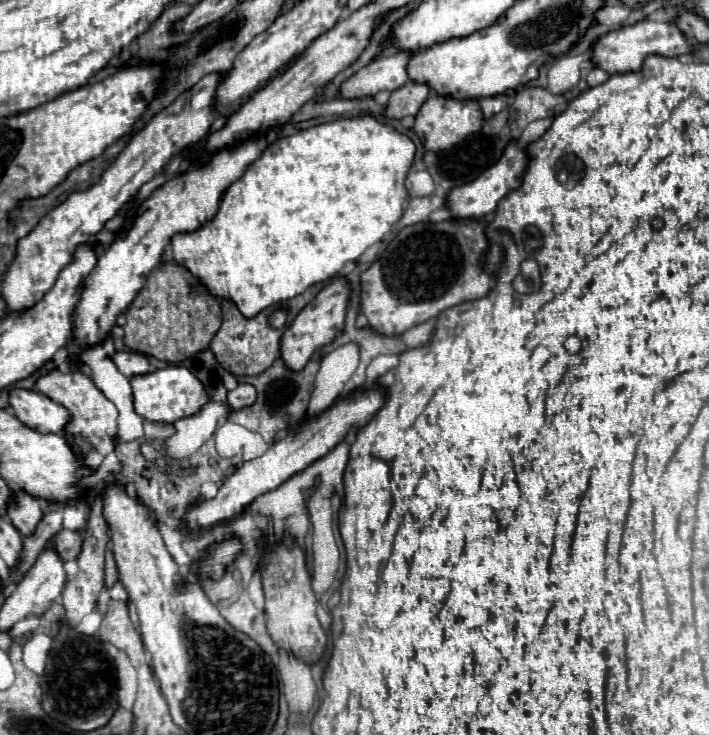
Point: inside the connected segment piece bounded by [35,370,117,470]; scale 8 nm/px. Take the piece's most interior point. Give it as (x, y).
(91, 430)

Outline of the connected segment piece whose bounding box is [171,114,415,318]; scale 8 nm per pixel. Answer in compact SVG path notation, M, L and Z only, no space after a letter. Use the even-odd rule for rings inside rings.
M359 114L359 116L353 116L353 118L339 118L339 120L325 122L325 124L319 124L319 126L311 126L311 128L299 130L299 132L295 132L291 136L279 138L277 142L273 142L263 152L263 156L259 160L255 160L245 170L245 174L237 182L233 182L225 190L225 194L221 198L221 208L219 208L219 212L217 212L217 216L213 220L209 220L207 224L203 224L197 230L193 230L191 236L189 236L189 232L183 232L183 234L175 234L171 238L173 258L175 258L175 262L179 266L185 266L187 270L191 268L191 274L197 276L199 282L205 284L207 290L213 296L233 300L243 316L253 318L255 314L259 314L267 306L273 306L273 304L283 302L283 300L291 300L291 298L295 298L297 294L305 292L309 286L313 286L317 282L327 282L329 278L337 276L337 272L341 272L341 268L347 262L357 260L369 246L373 246L375 242L383 240L383 236L401 218L401 214L405 210L405 204L409 200L407 188L405 188L405 178L407 178L407 172L409 172L409 168L413 164L413 156L415 156L413 140L409 136L397 132L393 126L377 122L371 114Z

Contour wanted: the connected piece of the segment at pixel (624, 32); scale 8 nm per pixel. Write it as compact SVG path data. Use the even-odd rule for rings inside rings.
M641 20L633 26L623 26L619 30L609 32L607 36L599 38L593 46L593 62L609 74L619 72L639 72L645 56L661 54L661 56L681 56L691 54L693 46L689 44L687 36L677 28L673 22L655 22L655 20Z

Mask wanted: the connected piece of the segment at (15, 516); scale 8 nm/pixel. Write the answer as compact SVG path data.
M19 490L19 492L13 494L13 500L9 500L7 516L11 518L13 526L21 534L27 536L27 534L35 532L35 526L43 518L43 510L41 510L41 506L37 504L37 500L33 496Z

